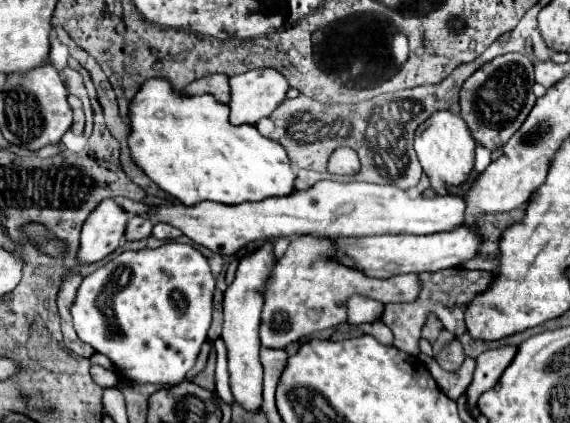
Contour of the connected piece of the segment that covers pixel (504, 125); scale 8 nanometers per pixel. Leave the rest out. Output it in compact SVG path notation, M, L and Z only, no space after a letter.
M505 53L479 67L461 87L461 117L469 125L477 143L497 149L523 125L527 113L535 105L533 95L533 63L527 55Z

